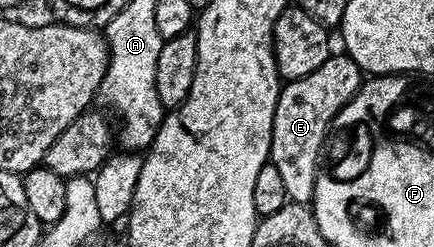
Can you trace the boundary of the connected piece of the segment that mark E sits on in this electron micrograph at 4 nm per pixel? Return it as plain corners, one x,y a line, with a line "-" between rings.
344,53
330,54
327,61
323,61
323,65
319,65
319,69
315,69
315,73
307,73
307,77
299,77
298,79
290,79
284,84
279,93
279,101
275,105
275,121
271,125
271,149
269,150
269,162
275,165
275,169
279,169
280,175
283,177
283,185
287,188
287,200
294,203
312,204
313,194
315,193
315,181
317,180
317,169
319,160
323,155
323,148
327,142
329,126
334,117
339,113
339,109
343,109
343,105
347,105
347,101
351,101
351,97
359,90
363,82
363,72
360,65

